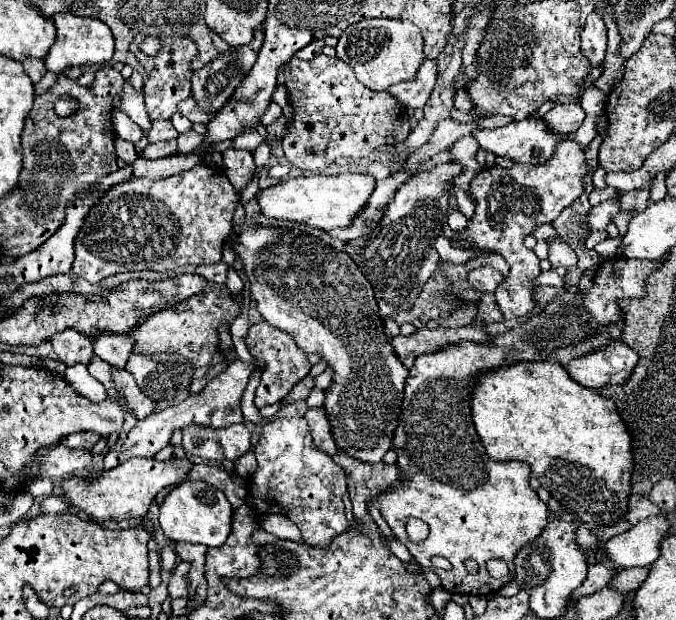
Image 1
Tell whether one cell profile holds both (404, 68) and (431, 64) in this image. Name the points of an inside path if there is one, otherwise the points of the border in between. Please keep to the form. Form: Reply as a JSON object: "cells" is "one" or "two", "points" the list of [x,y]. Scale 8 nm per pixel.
{"cells":"two","points":[[388,92],[392,85],[397,85],[407,80],[414,80],[425,57]]}

